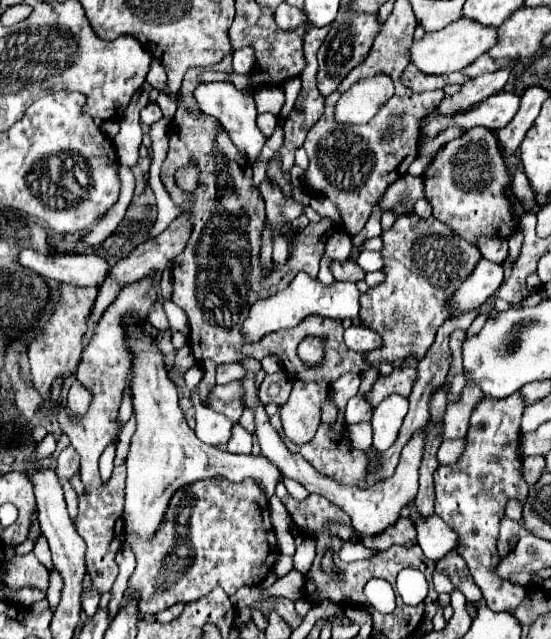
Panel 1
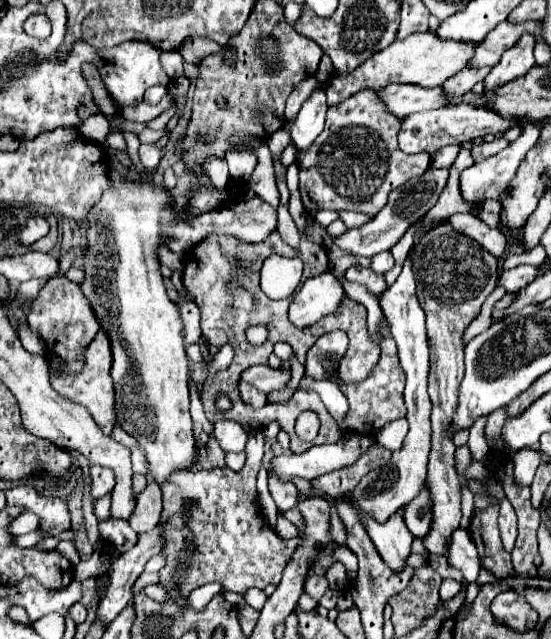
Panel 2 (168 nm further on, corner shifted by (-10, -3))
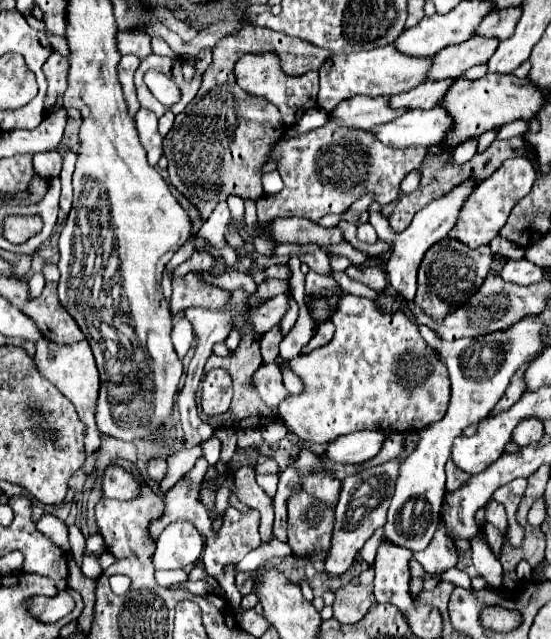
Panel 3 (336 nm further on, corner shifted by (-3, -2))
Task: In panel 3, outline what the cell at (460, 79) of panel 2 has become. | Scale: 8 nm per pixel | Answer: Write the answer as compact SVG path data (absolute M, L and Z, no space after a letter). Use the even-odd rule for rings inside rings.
M444 79L444 81L424 81L420 87L414 87L412 91L394 95L390 101L390 107L402 107L402 109L432 109L440 105L448 89L452 87L456 79Z

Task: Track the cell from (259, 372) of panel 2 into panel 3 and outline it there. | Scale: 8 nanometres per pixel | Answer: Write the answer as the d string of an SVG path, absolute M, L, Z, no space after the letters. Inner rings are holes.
M344 293L340 305L334 313L334 339L314 349L308 355L298 355L290 361L280 363L280 371L284 367L292 369L304 383L302 393L288 393L284 405L280 405L280 417L286 421L286 427L294 431L302 441L310 447L320 449L324 443L332 439L362 431L362 429L388 429L388 431L420 431L430 423L436 423L444 417L450 399L450 383L448 371L442 359L436 355L432 347L424 347L424 339L418 333L418 327L406 319L402 311L386 313L382 307L372 303L366 297L356 297L352 293Z

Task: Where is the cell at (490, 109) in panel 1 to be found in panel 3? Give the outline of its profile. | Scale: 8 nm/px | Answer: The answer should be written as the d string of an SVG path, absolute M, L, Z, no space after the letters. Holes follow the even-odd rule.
M444 107L406 111L398 119L372 129L372 133L392 149L440 145L452 131L454 121Z

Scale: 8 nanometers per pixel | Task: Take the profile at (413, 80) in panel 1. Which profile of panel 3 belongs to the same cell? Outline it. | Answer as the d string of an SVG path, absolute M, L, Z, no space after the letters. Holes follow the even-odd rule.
M356 95L352 99L346 99L332 111L332 115L338 119L344 127L356 127L356 129L372 129L378 125L384 125L392 119L396 119L404 109L392 109L390 97L368 97L368 95Z

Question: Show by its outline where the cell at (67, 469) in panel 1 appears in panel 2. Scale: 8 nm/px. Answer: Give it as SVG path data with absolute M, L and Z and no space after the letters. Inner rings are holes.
M91 466L91 494L93 498L103 498L105 494L113 492L115 488L115 474L111 472L111 468L103 468L103 466Z

